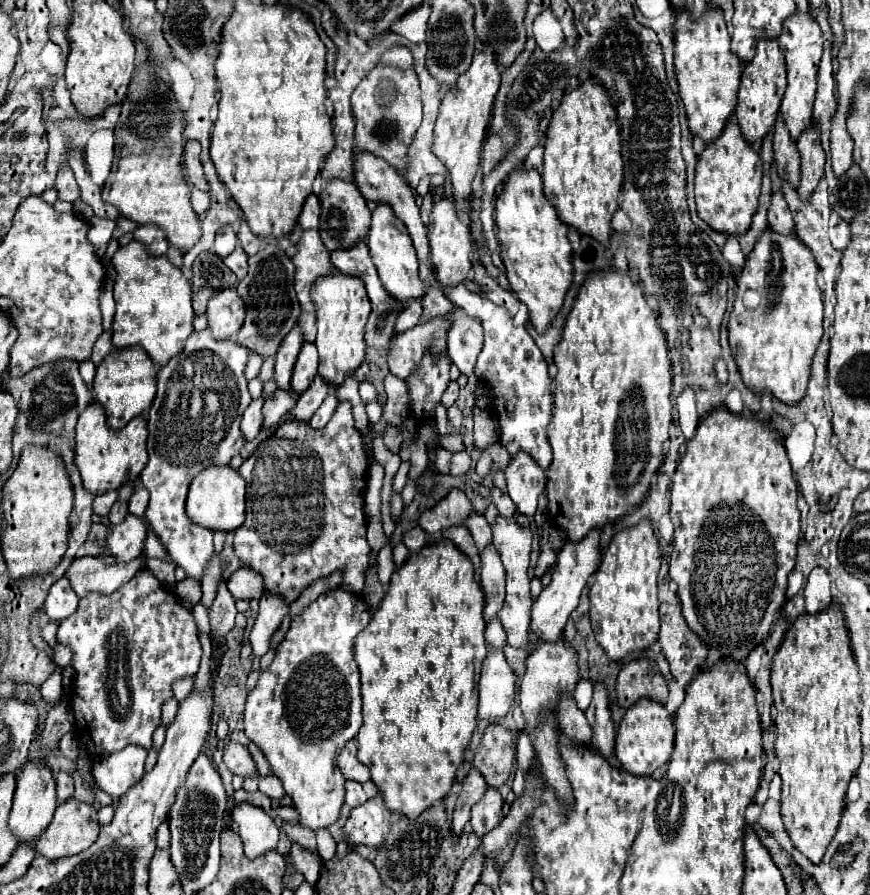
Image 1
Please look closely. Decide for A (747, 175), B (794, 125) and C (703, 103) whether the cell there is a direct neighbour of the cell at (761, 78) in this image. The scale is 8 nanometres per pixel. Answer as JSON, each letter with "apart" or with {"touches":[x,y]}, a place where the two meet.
{"A":{"touches":[741,133]},"B":{"touches":[786,74]},"C":{"touches":[738,88]}}

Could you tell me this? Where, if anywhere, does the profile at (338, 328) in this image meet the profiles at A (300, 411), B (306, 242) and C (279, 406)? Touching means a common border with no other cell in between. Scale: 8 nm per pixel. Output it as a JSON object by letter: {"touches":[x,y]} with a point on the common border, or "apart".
{"A":{"touches":[324,381]},"B":{"touches":[313,286]},"C":"apart"}

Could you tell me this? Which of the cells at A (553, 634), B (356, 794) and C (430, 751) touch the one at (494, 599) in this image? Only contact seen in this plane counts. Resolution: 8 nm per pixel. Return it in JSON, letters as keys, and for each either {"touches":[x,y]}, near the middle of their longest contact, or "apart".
{"A":"apart","B":"apart","C":{"touches":[483,597]}}

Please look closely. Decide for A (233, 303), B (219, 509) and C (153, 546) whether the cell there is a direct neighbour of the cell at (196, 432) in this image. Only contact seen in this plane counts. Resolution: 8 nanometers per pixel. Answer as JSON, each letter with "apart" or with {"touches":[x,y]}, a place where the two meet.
{"A":{"touches":[216,336]},"B":{"touches":[187,496]},"C":{"touches":[160,541]}}

